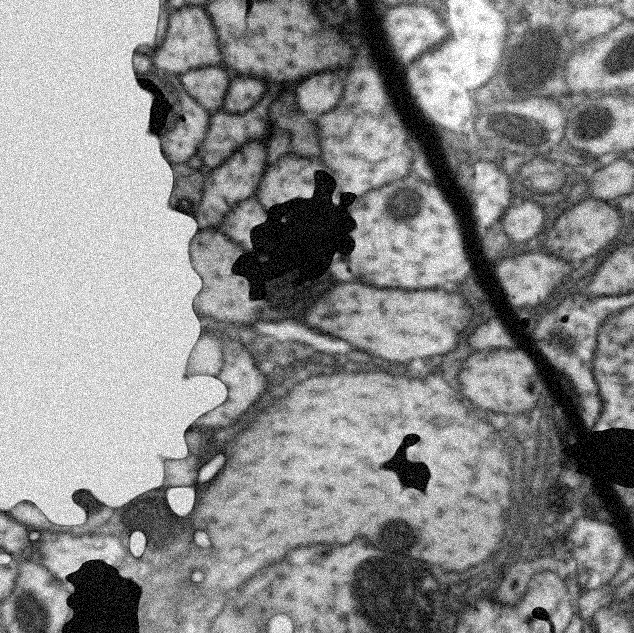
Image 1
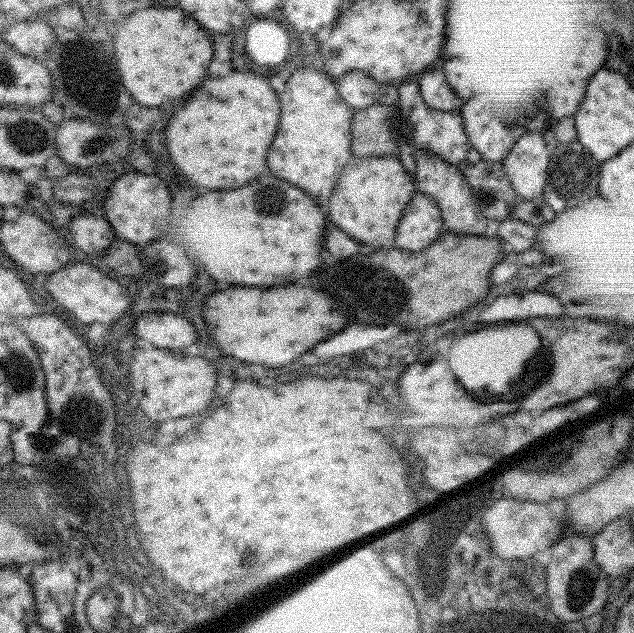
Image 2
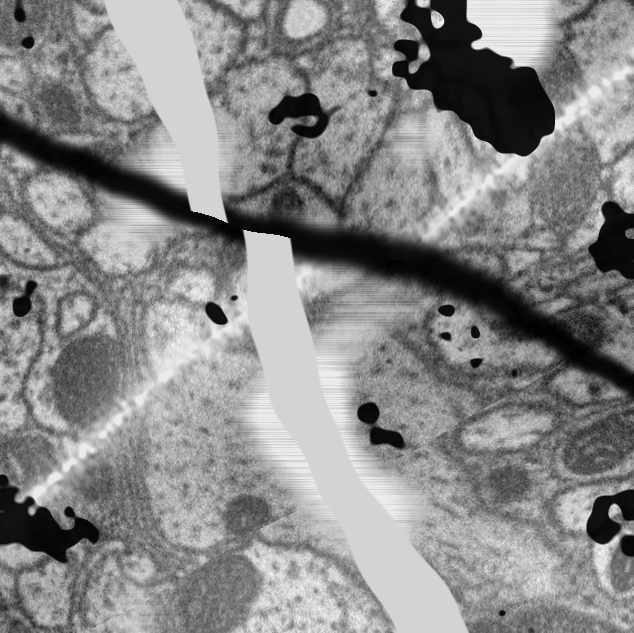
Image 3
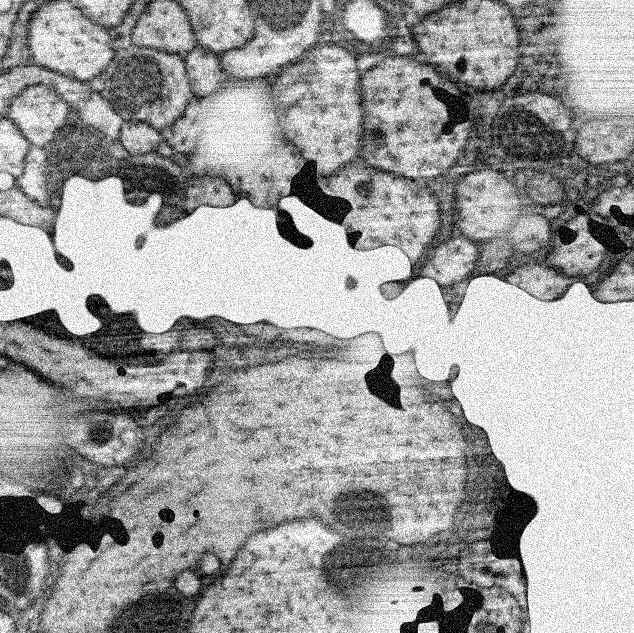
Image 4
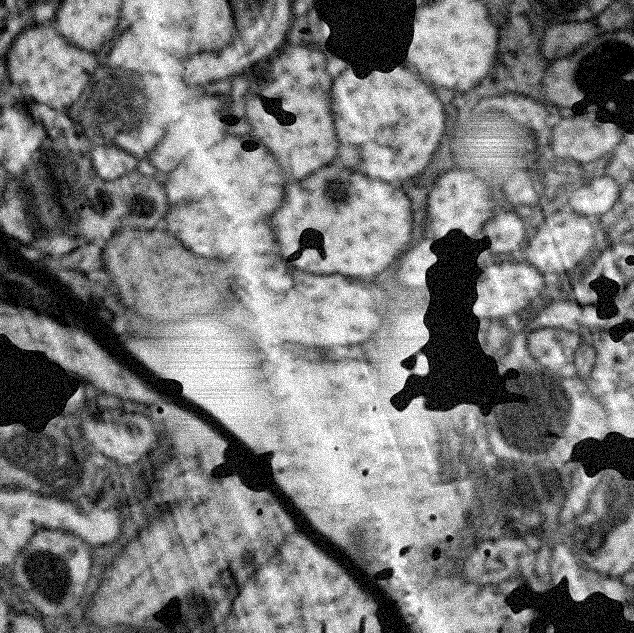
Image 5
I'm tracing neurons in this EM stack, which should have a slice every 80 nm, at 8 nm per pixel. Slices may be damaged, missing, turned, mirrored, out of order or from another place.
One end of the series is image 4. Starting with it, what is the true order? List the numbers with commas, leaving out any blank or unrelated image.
4, 5, 3, 1, 2

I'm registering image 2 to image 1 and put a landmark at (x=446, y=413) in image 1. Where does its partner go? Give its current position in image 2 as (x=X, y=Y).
(x=239, y=422)

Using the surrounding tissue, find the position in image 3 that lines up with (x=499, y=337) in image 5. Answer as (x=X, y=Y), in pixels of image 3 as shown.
(x=127, y=298)

